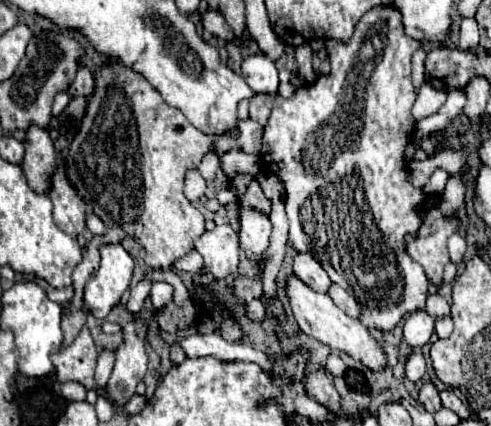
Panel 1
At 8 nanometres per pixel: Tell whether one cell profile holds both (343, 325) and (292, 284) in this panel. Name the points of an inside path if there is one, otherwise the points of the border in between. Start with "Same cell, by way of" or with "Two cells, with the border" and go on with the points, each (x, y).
Same cell, by way of (314, 311)

